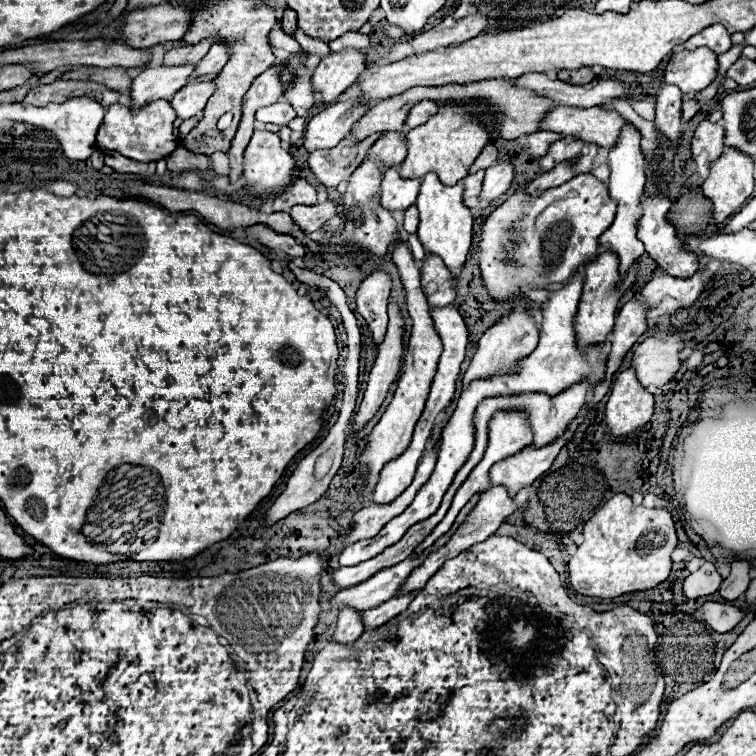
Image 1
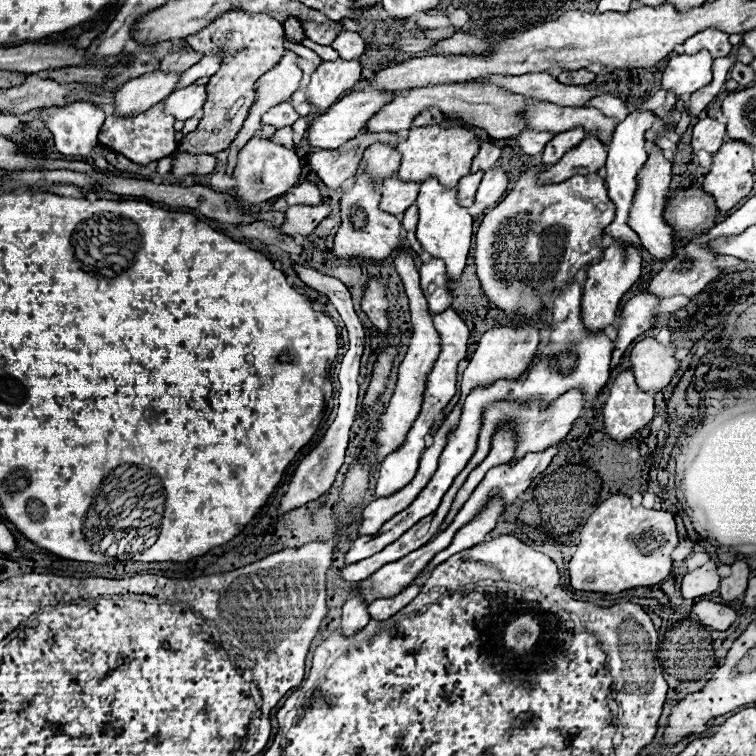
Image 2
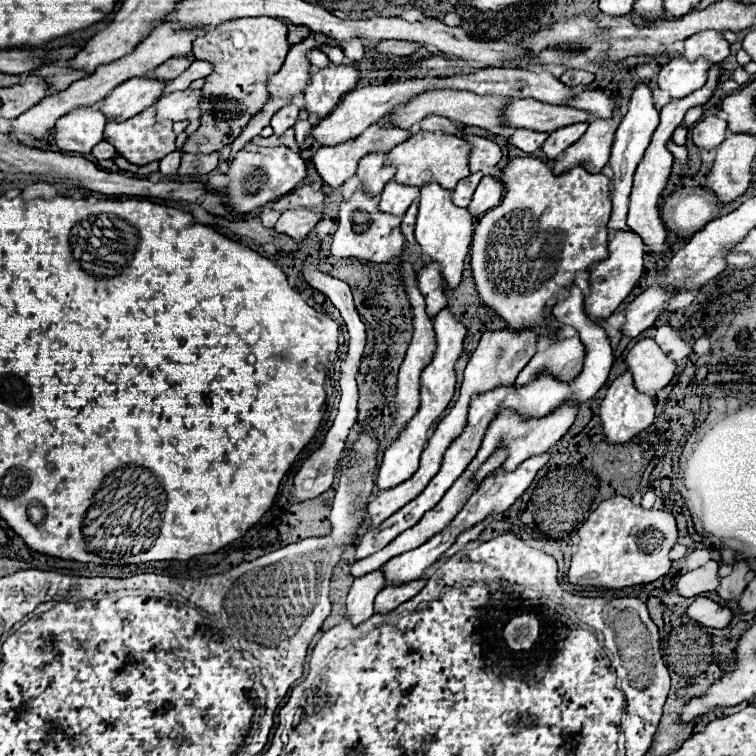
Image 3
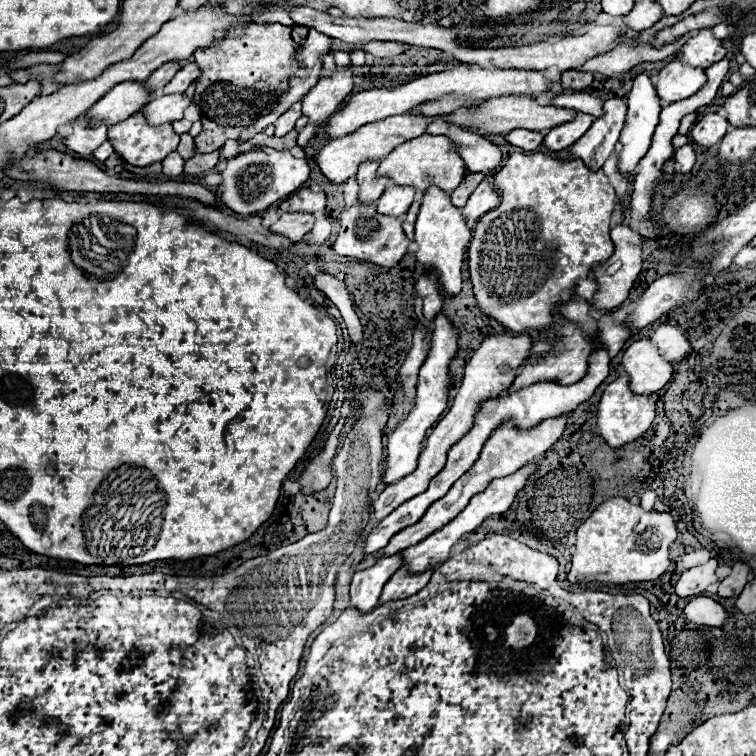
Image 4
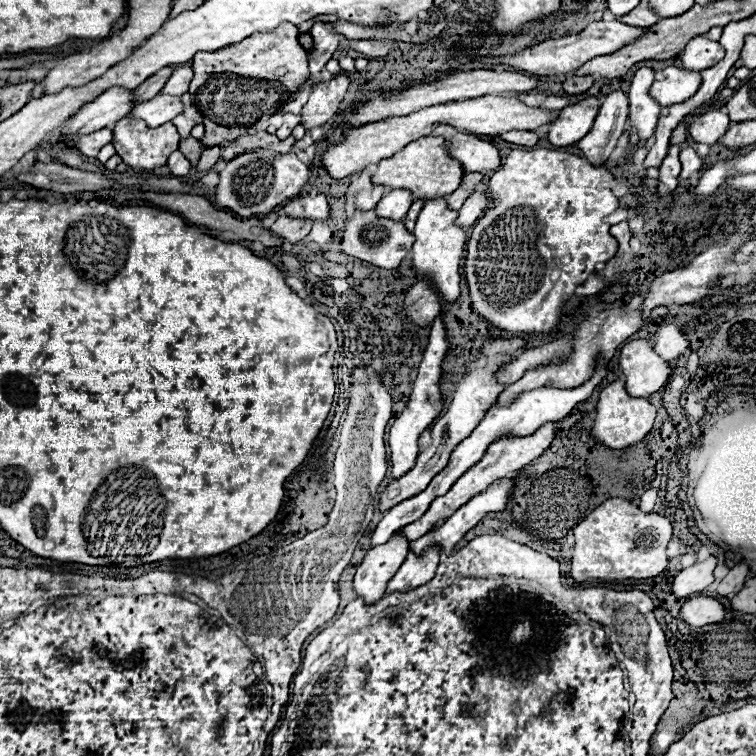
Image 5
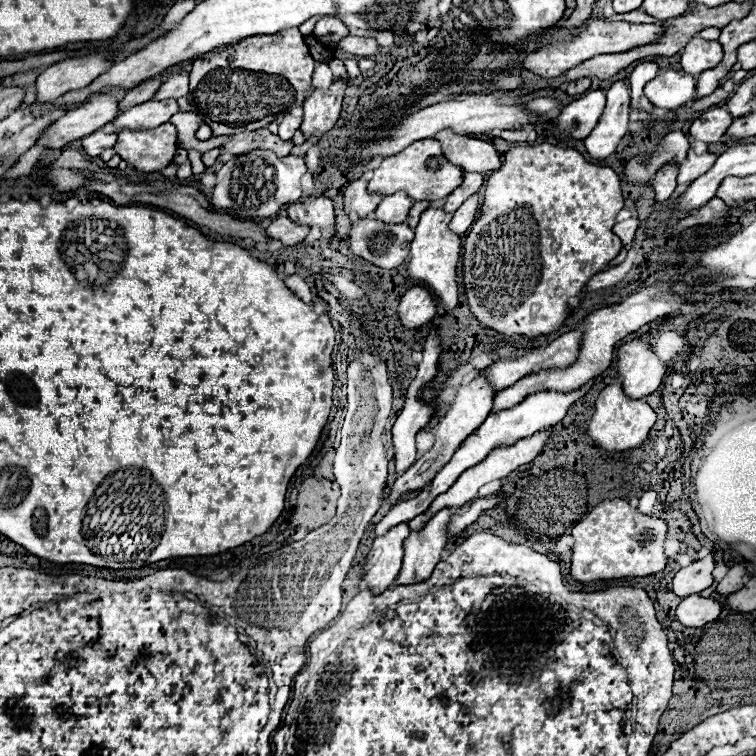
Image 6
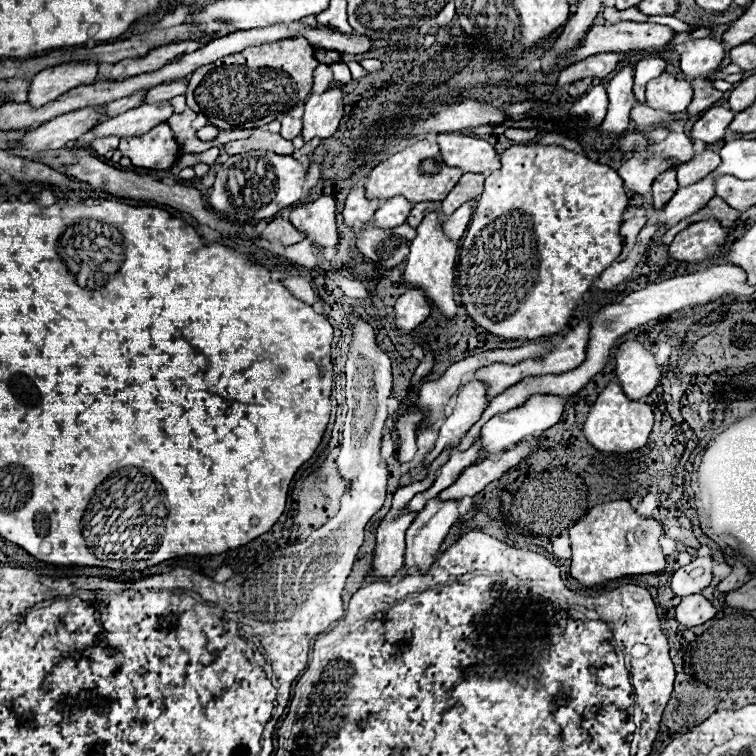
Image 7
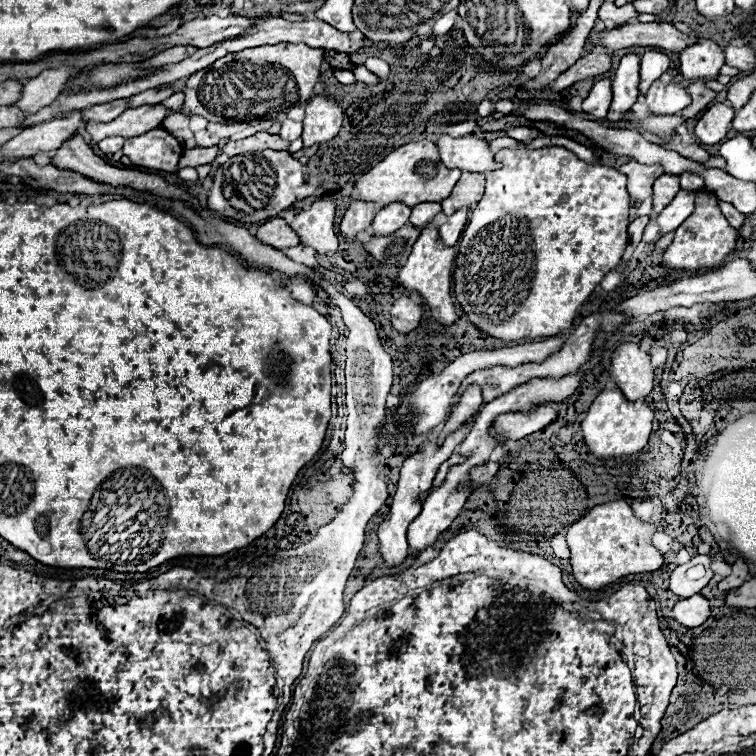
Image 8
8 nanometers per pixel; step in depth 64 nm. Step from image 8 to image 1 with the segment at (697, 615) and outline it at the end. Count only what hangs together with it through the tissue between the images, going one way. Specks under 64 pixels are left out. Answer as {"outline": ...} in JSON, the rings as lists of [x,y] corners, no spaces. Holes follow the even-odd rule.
{"outline":[[[706,602],[702,610],[704,610],[704,624],[720,634],[730,632],[744,618],[744,610],[730,606],[730,604]]]}

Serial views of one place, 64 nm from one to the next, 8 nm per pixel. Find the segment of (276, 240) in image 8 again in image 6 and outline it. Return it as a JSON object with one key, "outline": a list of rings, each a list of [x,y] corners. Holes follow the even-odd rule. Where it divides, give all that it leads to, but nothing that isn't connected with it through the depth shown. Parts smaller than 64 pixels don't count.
{"outline":[[[278,216],[268,228],[266,228],[266,234],[274,240],[280,240],[284,246],[296,246],[300,244],[306,234],[310,232],[308,226],[302,226],[302,224],[296,224],[292,222],[290,218],[286,216]]]}

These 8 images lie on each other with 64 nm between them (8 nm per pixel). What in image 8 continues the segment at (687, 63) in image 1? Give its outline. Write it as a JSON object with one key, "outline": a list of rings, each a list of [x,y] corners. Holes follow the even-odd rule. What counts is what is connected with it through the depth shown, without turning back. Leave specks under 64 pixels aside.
{"outline":[[[656,80],[644,96],[652,114],[678,114],[682,112],[692,100],[684,86],[676,82],[662,82]]]}

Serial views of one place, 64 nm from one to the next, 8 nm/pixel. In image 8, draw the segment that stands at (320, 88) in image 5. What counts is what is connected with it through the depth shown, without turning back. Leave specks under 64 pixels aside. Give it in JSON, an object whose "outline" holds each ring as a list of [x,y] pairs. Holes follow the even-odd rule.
{"outline":[[[314,96],[306,102],[302,140],[304,146],[332,140],[342,126],[342,108],[332,96]]]}

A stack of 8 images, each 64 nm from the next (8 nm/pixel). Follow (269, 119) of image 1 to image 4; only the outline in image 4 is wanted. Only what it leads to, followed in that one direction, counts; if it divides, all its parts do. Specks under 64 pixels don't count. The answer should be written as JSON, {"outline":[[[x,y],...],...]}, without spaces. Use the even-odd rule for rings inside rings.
{"outline":[[[286,110],[276,122],[274,122],[274,126],[276,126],[276,136],[284,136],[284,134],[288,134],[292,128],[294,128],[294,124],[296,124],[296,120],[302,116],[302,112],[300,110]]]}

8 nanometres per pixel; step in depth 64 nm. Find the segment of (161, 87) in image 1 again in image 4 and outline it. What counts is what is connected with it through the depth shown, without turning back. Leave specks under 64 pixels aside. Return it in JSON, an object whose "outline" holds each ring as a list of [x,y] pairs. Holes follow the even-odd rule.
{"outline":[[[122,82],[104,94],[88,112],[86,118],[92,122],[104,122],[108,126],[126,120],[140,112],[150,98],[150,88],[144,82]]]}

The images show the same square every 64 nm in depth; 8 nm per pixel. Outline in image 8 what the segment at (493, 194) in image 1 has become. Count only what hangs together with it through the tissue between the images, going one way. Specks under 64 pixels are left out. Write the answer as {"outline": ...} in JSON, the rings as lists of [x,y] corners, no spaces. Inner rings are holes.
{"outline":[[[460,208],[458,212],[454,212],[446,224],[440,226],[440,236],[444,240],[444,244],[448,246],[456,246],[458,238],[462,236],[462,230],[466,226],[466,220],[468,220],[468,208]]]}

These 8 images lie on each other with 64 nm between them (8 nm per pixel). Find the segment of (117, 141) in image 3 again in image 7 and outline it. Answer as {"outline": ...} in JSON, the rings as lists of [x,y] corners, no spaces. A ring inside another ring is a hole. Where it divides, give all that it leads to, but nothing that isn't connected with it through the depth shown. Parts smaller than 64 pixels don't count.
{"outline":[[[164,122],[142,136],[122,136],[118,150],[138,168],[168,170],[174,166],[180,148],[172,128]]]}

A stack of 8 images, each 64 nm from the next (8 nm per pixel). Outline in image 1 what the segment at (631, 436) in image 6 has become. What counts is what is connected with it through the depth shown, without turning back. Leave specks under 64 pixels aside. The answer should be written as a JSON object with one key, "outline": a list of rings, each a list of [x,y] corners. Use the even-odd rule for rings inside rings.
{"outline":[[[634,368],[620,372],[606,402],[606,422],[612,434],[624,436],[650,422],[652,414],[654,396],[638,382]]]}

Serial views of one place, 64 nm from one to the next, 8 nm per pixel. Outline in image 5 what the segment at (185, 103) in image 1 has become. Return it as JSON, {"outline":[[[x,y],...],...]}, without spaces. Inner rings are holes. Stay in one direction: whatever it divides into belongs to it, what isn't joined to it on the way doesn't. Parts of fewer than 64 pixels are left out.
{"outline":[[[160,94],[148,102],[142,102],[138,104],[130,114],[128,118],[140,118],[144,120],[150,128],[156,128],[160,124],[166,124],[170,120],[174,120],[176,116],[180,116],[184,112],[184,104],[178,96],[166,96],[166,94]]]}

